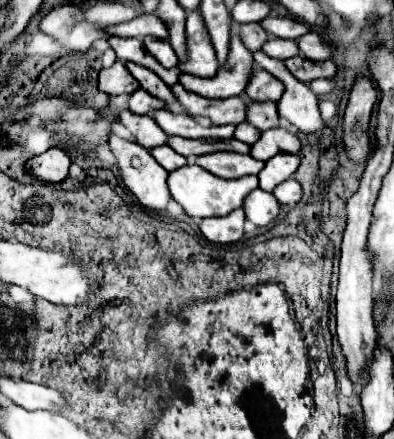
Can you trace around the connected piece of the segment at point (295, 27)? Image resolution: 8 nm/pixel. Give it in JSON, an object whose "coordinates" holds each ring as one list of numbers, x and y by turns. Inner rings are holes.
{"coordinates":[[267,16,261,22,261,26,271,36,277,36,277,38,299,38,299,36,303,36,311,30,307,24,301,24,301,20,295,20,295,18,289,18,289,16,283,16,283,18]]}

